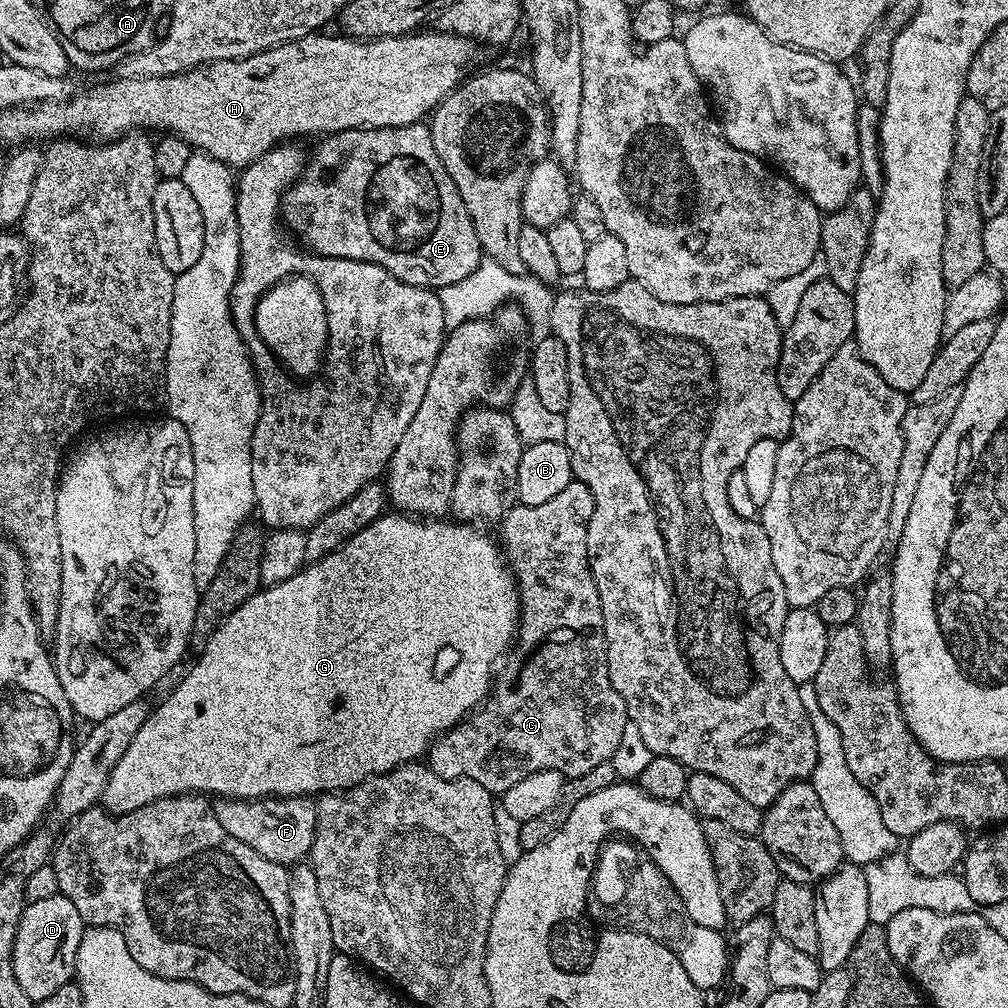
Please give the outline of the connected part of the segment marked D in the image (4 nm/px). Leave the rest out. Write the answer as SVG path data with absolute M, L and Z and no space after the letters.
M57 894L25 903L24 913L18 922L18 934L14 938L12 965L14 978L28 1000L35 1002L50 998L58 986L66 986L75 977L76 955L84 931L84 920L70 898Z

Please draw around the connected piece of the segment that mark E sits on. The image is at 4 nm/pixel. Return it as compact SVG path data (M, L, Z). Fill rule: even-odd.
M427 123L401 128L351 128L325 135L321 140L324 141L307 157L300 177L280 201L283 227L307 251L377 264L402 282L433 290L462 282L480 264L482 253L474 222L466 214L462 194L446 174L438 150L434 150L432 129Z

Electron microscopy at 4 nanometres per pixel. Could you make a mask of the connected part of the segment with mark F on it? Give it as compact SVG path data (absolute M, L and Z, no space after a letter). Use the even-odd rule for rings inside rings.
M266 796L262 800L220 798L214 804L218 822L230 838L246 842L250 850L258 850L270 862L295 866L311 853L316 833L316 800L307 796Z

